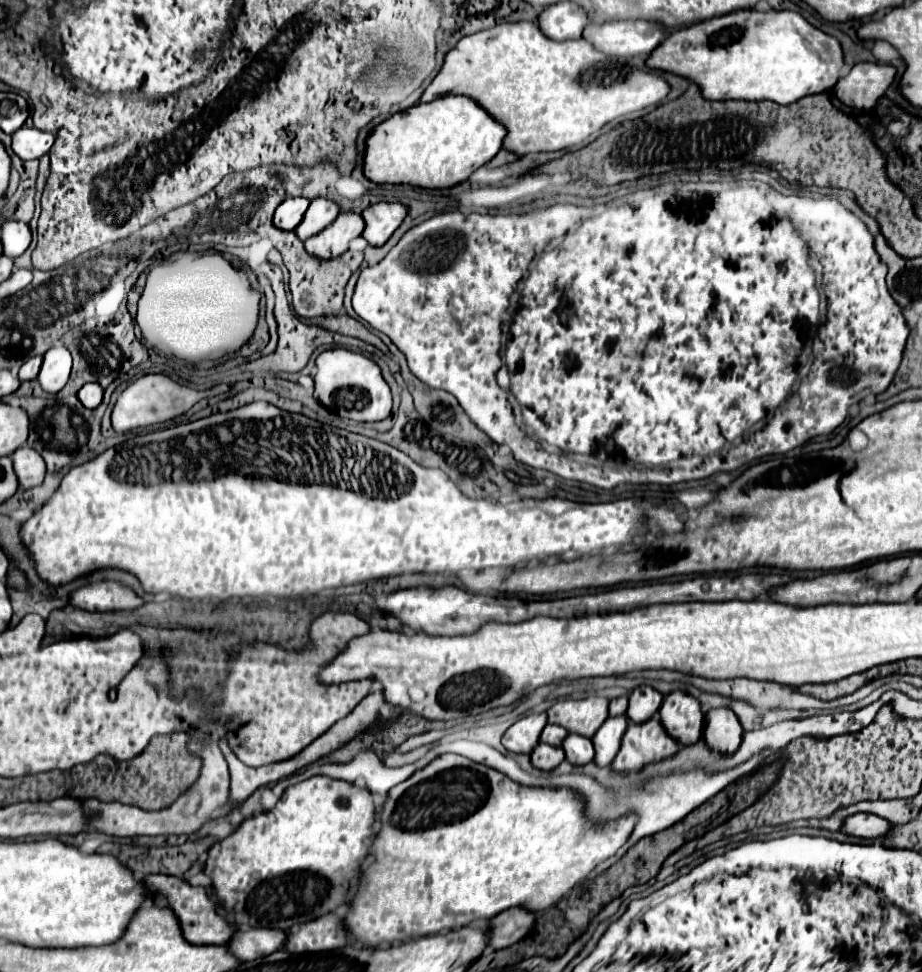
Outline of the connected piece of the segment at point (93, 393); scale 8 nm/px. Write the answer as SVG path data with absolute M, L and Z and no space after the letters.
M84 385L80 391L78 391L78 399L82 401L82 405L86 409L96 409L100 403L102 403L102 395L104 395L104 389L100 385Z

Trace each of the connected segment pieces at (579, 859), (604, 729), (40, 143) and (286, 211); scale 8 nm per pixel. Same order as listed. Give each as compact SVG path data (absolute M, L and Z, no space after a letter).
M442 755L442 757L434 759L428 767L416 771L404 783L390 789L390 793L388 793L388 797L382 805L382 811L378 813L376 823L378 823L380 831L374 835L374 841L372 841L374 863L360 873L358 889L350 899L350 911L344 915L344 923L346 923L344 927L350 931L350 937L354 937L354 941L364 943L366 947L388 947L394 941L406 941L408 937L424 937L424 935L434 935L434 933L440 933L440 931L450 931L454 927L458 929L458 927L464 927L468 923L484 923L484 919L488 921L496 913L506 911L510 907L524 907L524 909L530 909L530 911L548 909L556 901L560 901L564 895L568 895L570 889L584 875L588 875L600 861L612 857L616 853L616 849L626 843L626 839L628 839L628 835L632 833L632 827L634 827L634 815L628 813L628 815L620 817L618 821L592 825L584 815L584 801L580 801L578 795L568 791L568 789L524 787L524 785L518 785L518 783L510 781L502 773L498 773L498 771L486 767L486 765L474 763L466 757Z
M624 715L620 717L608 717L602 727L598 729L598 733L592 737L594 749L596 749L596 757L594 763L598 767L606 767L612 763L612 759L616 757L620 743L622 743L622 735L628 727L628 719Z
M20 127L16 133L12 133L12 151L28 161L28 159L40 159L50 151L54 143L54 135L40 131L40 129L30 129L30 127Z
M304 197L286 199L274 213L274 225L282 231L294 231L296 225L302 221L308 205L310 201L306 201Z

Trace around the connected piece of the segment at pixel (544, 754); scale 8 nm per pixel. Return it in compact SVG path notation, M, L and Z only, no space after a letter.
M540 743L530 753L530 761L540 771L552 771L552 769L556 769L564 761L564 751L560 747L552 747L552 745L542 745Z

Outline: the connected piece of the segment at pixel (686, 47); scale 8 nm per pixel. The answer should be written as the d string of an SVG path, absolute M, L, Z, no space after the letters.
M744 9L670 33L662 41L662 45L658 45L646 59L648 69L668 71L696 83L704 99L714 99L714 101L770 99L778 105L790 105L806 95L830 91L838 81L842 65L844 65L844 57L842 57L840 43L834 37L812 27L800 13L794 11L762 13L762 11L744 11Z

